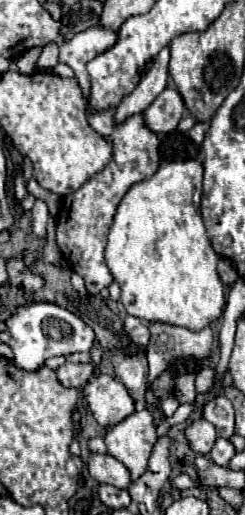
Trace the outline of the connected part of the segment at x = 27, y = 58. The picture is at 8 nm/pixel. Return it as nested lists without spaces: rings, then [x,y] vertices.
[[[28,49],[26,53],[22,53],[16,63],[18,63],[18,71],[24,75],[32,75],[34,71],[38,71],[38,57],[40,57],[40,49]]]

